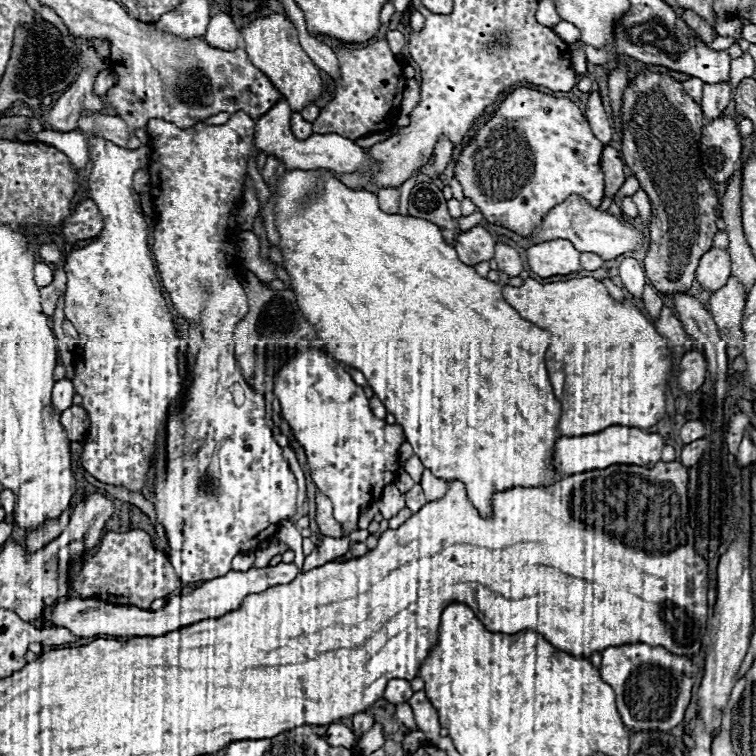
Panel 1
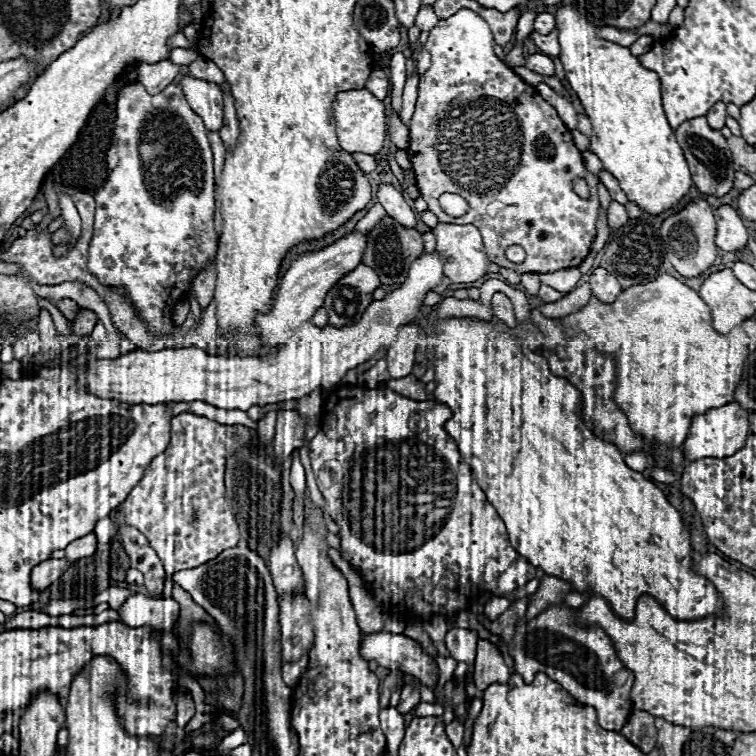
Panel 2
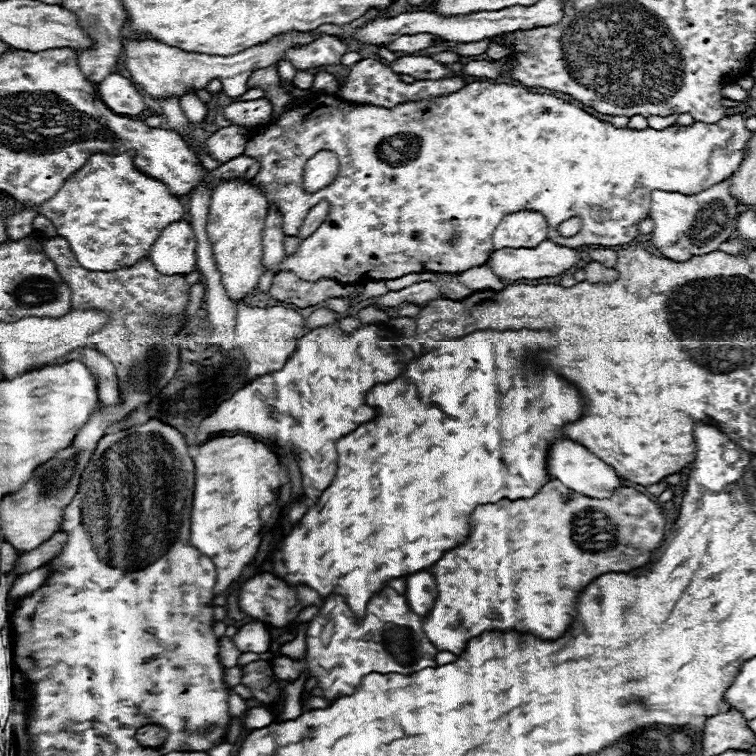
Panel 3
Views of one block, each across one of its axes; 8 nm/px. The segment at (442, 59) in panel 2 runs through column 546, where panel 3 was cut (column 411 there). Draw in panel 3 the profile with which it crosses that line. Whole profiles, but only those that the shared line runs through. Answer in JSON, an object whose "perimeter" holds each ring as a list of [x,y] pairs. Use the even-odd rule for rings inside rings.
{"perimeter":[[[470,82],[466,84],[462,90],[450,94],[450,96],[442,96],[436,100],[420,100],[420,102],[404,102],[398,104],[392,110],[386,108],[378,108],[372,104],[360,104],[360,106],[352,106],[336,96],[328,96],[328,94],[316,94],[308,104],[294,104],[292,110],[288,110],[278,122],[268,124],[264,132],[260,132],[256,138],[252,138],[246,144],[246,156],[256,158],[262,168],[260,172],[252,178],[254,184],[260,184],[268,204],[276,206],[282,216],[284,216],[284,232],[290,236],[298,236],[300,226],[306,218],[306,214],[310,212],[312,206],[316,206],[322,198],[330,204],[328,208],[328,216],[326,220],[318,226],[318,230],[314,234],[310,234],[308,238],[304,238],[298,246],[298,250],[292,256],[286,256],[280,262],[280,270],[288,270],[294,272],[298,278],[302,280],[322,280],[322,278],[330,278],[342,284],[366,284],[370,280],[392,280],[392,278],[400,278],[404,274],[410,272],[440,272],[440,274],[456,274],[456,272],[464,272],[472,266],[482,266],[492,252],[492,234],[498,226],[498,222],[502,220],[502,216],[514,212],[514,210],[534,210],[534,212],[542,212],[544,218],[548,220],[548,238],[552,242],[558,242],[562,246],[570,246],[570,248],[580,248],[580,246],[602,246],[602,248],[612,248],[612,246],[622,246],[632,242],[638,236],[638,224],[640,220],[648,218],[650,212],[650,198],[648,192],[652,190],[670,190],[670,192],[682,192],[682,194],[698,194],[722,180],[726,180],[728,176],[732,176],[746,154],[746,142],[752,136],[750,130],[746,130],[744,126],[746,116],[744,114],[730,114],[714,124],[704,124],[704,122],[694,122],[692,126],[668,126],[664,130],[652,130],[652,128],[644,128],[644,130],[634,130],[634,128],[616,128],[610,122],[602,122],[596,116],[588,114],[586,110],[564,102],[556,96],[548,96],[548,94],[532,94],[522,86],[510,86],[510,84],[500,84],[500,82]],[[320,150],[328,150],[332,154],[336,154],[338,162],[340,162],[340,170],[336,180],[318,190],[316,194],[306,194],[302,190],[302,172],[306,162]],[[578,216],[582,220],[582,230],[576,236],[560,236],[558,234],[558,224],[562,224],[564,220]],[[456,236],[456,242],[450,244],[450,240]]]}

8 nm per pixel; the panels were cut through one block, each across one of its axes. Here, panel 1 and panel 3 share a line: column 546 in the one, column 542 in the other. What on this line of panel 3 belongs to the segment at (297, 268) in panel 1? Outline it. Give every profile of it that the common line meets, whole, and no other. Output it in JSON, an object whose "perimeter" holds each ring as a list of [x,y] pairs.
{"perimeter":[[[500,330],[472,332],[472,334],[464,336],[464,338],[436,344],[436,348],[432,352],[426,352],[424,356],[414,358],[410,362],[408,370],[400,378],[396,378],[396,380],[392,380],[388,384],[374,386],[368,392],[366,402],[370,406],[378,406],[382,410],[382,416],[380,416],[382,420],[376,418],[372,422],[364,422],[356,430],[352,430],[350,434],[342,436],[336,442],[336,448],[338,448],[336,478],[322,492],[318,502],[308,508],[304,518],[280,540],[276,552],[272,554],[274,574],[278,578],[282,578],[290,586],[298,586],[298,584],[310,586],[322,598],[328,598],[334,592],[344,596],[346,604],[354,612],[354,618],[362,620],[364,612],[366,612],[366,604],[370,602],[370,598],[374,594],[378,594],[390,580],[416,574],[416,572],[432,566],[446,550],[456,548],[458,544],[462,544],[464,538],[466,538],[466,520],[468,520],[470,512],[476,506],[500,502],[504,498],[508,498],[508,500],[532,498],[548,482],[546,480],[546,454],[548,454],[550,444],[560,436],[558,430],[564,424],[578,420],[582,416],[582,412],[584,412],[582,396],[578,394],[578,390],[574,386],[570,386],[566,380],[556,376],[550,368],[544,370],[544,372],[536,372],[536,370],[532,370],[530,362],[524,364],[524,358],[528,354],[532,354],[536,350],[550,350],[552,346],[554,346],[554,340],[546,332],[528,332],[528,330],[520,330],[520,332],[500,332]]]}

